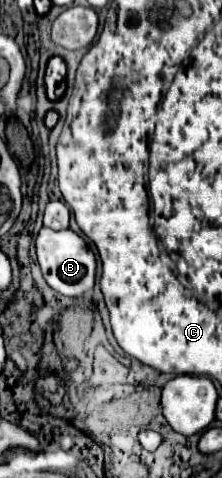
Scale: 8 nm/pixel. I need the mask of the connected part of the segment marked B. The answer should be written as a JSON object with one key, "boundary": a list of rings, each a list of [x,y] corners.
{"boundary":[[[42,227],[40,235],[36,239],[36,255],[38,255],[38,263],[42,267],[44,279],[54,291],[76,299],[76,297],[82,297],[84,293],[94,289],[96,257],[88,249],[86,241],[80,235],[76,235],[72,229],[52,231],[52,229]]]}

